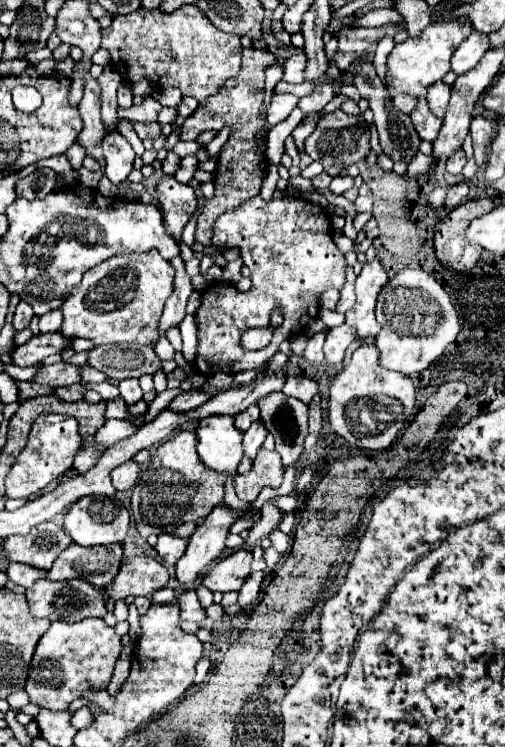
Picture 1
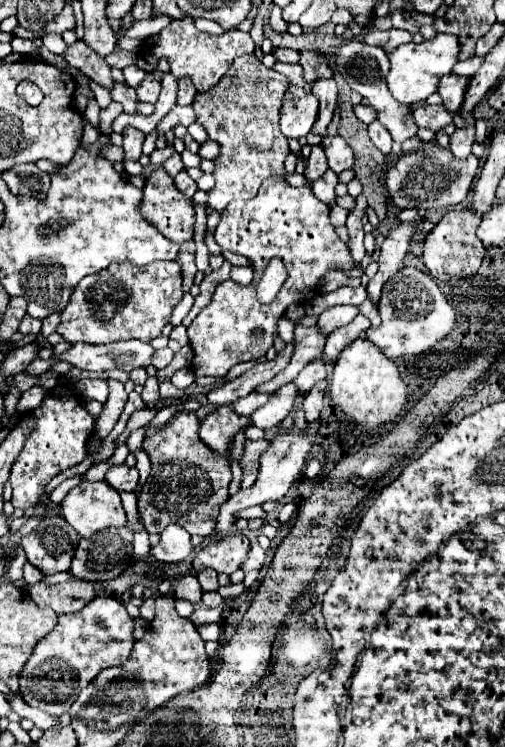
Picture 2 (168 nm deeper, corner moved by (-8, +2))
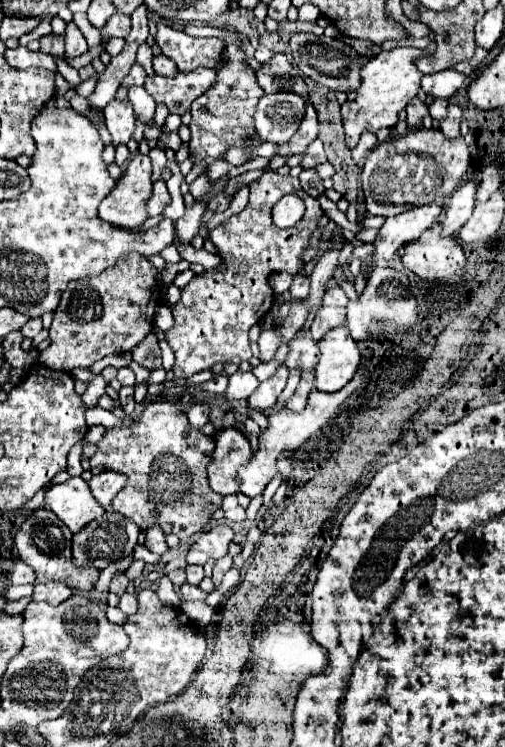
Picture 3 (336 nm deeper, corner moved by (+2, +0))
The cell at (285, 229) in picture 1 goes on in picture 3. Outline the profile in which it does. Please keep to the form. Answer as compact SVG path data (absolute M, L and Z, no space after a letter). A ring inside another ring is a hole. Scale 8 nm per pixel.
M269 171L249 185L247 207L209 231L209 239L223 257L223 267L195 275L191 283L181 289L181 301L173 307L175 325L165 333L165 341L175 353L175 377L191 377L229 359L247 361L253 357L247 333L271 309L273 289L269 275L273 271L297 275L305 269L303 253L311 245L311 233L317 229L321 215L319 201L301 189L297 177ZM285 195L301 197L307 209L303 219L293 227L279 229L271 219L271 209Z

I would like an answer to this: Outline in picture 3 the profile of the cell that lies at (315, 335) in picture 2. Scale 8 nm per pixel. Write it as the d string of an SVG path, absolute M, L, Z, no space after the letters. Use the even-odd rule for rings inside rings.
M335 235L333 237L333 249L323 253L311 273L311 293L309 293L309 299L307 299L307 307L309 307L309 313L315 313L319 307L321 307L321 301L323 301L323 295L327 291L327 281L333 277L337 265L339 265L339 253L343 249L343 245L347 243L347 239L343 235Z

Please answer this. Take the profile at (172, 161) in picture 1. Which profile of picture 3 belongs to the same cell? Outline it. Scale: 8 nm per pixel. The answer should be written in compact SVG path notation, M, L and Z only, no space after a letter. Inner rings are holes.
M155 147L155 149L151 149L149 157L151 157L151 163L153 163L153 181L159 181L159 179L161 179L163 169L167 167L165 151L161 151L161 149L157 149L157 147Z

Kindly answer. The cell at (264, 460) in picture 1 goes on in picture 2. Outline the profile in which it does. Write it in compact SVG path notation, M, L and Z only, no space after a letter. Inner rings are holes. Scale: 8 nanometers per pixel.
M245 439L243 457L239 461L239 465L243 469L241 487L251 487L253 485L255 473L257 473L257 467L259 467L259 453L263 453L263 449L267 449L267 439L259 439L259 441Z

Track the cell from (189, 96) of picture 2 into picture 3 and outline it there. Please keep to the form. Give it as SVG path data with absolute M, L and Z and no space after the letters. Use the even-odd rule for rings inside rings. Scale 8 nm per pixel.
M165 55L155 57L155 59L153 59L153 67L155 67L157 75L161 75L161 77L173 77L173 75L179 73L179 71L177 71L177 65L175 65L171 59L167 59Z

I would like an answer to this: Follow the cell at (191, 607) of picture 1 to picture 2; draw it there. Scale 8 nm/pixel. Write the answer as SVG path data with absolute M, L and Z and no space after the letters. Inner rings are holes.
M189 571L189 573L185 573L185 575L181 575L177 579L177 583L175 583L175 595L179 599L191 601L193 605L201 603L201 585L199 585L199 581L197 581L193 571Z

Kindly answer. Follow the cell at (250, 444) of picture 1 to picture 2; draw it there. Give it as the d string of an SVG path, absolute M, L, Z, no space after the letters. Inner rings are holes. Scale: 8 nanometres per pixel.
M287 383L283 387L279 387L265 405L261 405L253 415L253 423L261 429L273 429L277 425L281 425L281 421L287 417L287 413L293 409L293 401L295 401L295 393L297 387L293 383Z

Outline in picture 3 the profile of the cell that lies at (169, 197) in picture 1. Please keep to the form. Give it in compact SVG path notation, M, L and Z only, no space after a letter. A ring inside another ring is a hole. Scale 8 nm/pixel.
M139 155L133 161L129 161L129 165L125 167L125 173L117 181L115 189L99 205L99 217L115 227L129 227L129 229L141 227L147 221L147 201L149 201L151 193L153 193L153 189L151 189L151 161L149 161L149 157Z

